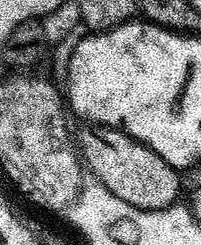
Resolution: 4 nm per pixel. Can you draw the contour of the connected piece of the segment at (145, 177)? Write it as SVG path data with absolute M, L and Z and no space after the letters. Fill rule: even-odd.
M85 124L82 127L81 134L79 130L79 153L88 173L92 177L94 174L97 177L94 179L100 185L119 196L123 204L131 204L143 210L167 210L170 206L178 205L182 175L174 166L167 164L163 156L142 142L137 142L131 135L110 126Z

